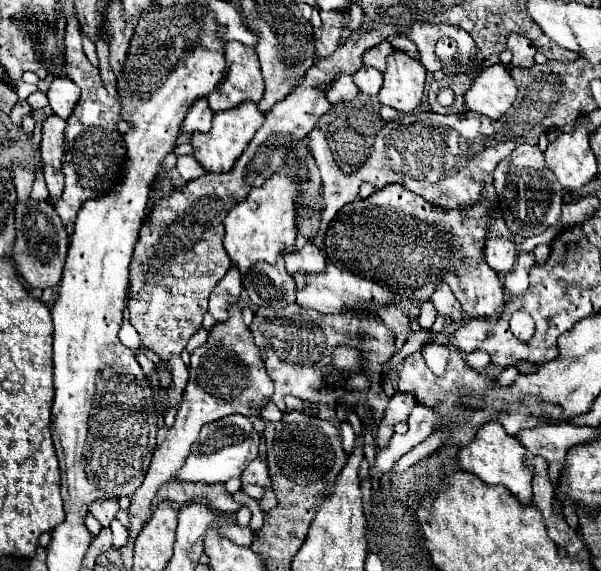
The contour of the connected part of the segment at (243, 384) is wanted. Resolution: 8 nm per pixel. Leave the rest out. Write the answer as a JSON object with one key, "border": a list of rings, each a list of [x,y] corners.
{"border":[[[238,304],[228,306],[228,320],[214,324],[206,344],[196,348],[190,358],[190,380],[180,402],[176,422],[168,430],[160,448],[152,456],[152,464],[146,472],[142,486],[132,496],[128,508],[128,540],[136,540],[146,520],[152,514],[152,500],[162,484],[176,480],[176,472],[182,468],[184,460],[190,454],[192,444],[198,440],[200,428],[212,420],[224,418],[228,414],[244,414],[248,418],[258,416],[260,408],[272,396],[272,382],[264,370],[260,350],[254,344],[254,338],[248,326],[242,322],[242,310]]]}

